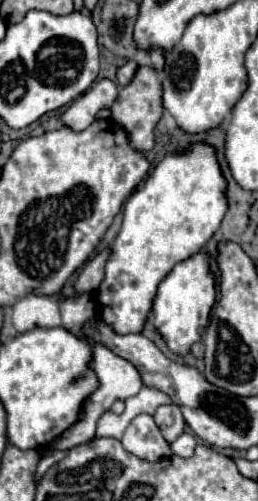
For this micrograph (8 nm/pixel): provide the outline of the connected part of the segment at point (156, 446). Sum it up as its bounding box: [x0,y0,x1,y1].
[122,414,170,460]

